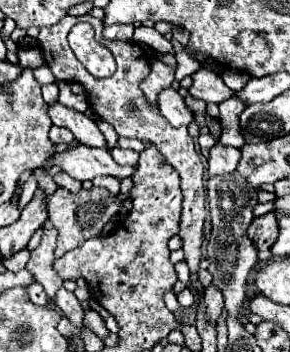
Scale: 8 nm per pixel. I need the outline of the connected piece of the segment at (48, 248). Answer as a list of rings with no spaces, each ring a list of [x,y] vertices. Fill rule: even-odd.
[[[47,227],[43,231],[41,243],[37,249],[31,251],[31,257],[27,261],[27,271],[35,277],[37,283],[41,283],[45,287],[45,293],[53,299],[55,291],[63,285],[63,279],[53,271],[53,263],[55,263],[55,239],[57,239],[57,231],[53,231],[51,227]]]

